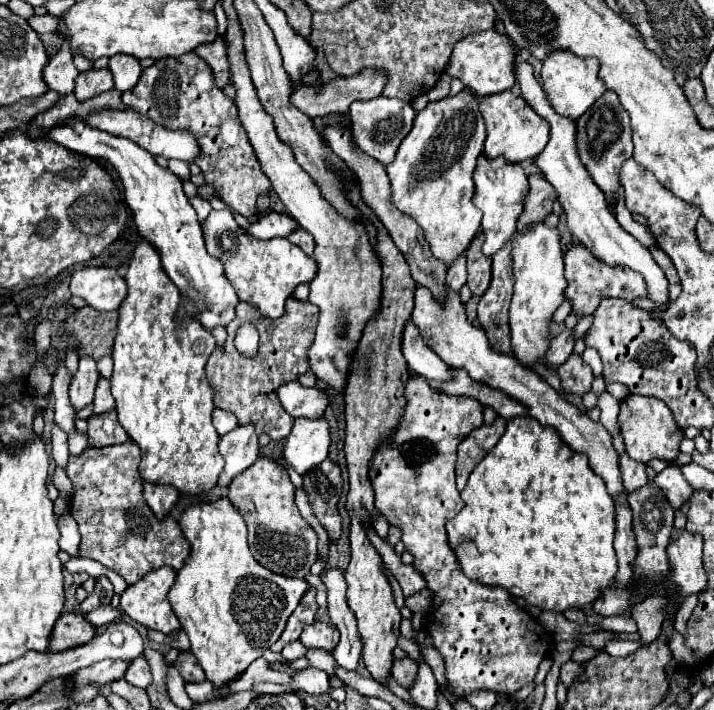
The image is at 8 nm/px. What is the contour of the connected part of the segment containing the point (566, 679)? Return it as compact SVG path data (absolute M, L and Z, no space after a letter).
M567 661L561 665L561 681L569 687L579 675L581 675L581 665L579 663L573 663L573 661Z

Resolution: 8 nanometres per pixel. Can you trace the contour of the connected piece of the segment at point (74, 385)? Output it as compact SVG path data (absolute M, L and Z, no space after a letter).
M89 357L79 359L79 371L71 379L71 385L69 385L69 399L75 411L81 411L83 407L91 405L97 381L99 381L97 363Z

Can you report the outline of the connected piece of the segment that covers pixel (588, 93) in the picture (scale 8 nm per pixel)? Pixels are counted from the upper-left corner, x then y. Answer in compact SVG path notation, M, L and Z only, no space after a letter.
M553 51L551 55L547 55L543 61L541 79L553 109L567 119L579 119L579 115L591 109L593 103L605 93L605 83L599 79L597 73L599 73L597 59L581 59L571 51Z

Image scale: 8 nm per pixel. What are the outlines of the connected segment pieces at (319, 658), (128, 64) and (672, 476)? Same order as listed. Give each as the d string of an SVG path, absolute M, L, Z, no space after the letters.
M307 649L305 657L309 659L309 665L311 665L311 667L323 669L323 671L327 671L329 675L333 675L333 667L335 667L337 663L335 663L335 659L331 659L331 653L329 653L329 651L319 651L319 649Z
M115 55L115 57L111 57L109 59L109 69L113 73L115 89L121 91L121 93L135 87L135 83L139 81L139 75L141 75L141 65L131 55Z
M673 463L667 465L661 473L657 473L657 477L653 479L653 485L663 489L665 497L673 509L679 509L681 505L685 505L691 499L691 495L695 493L695 489L683 477L681 469Z

